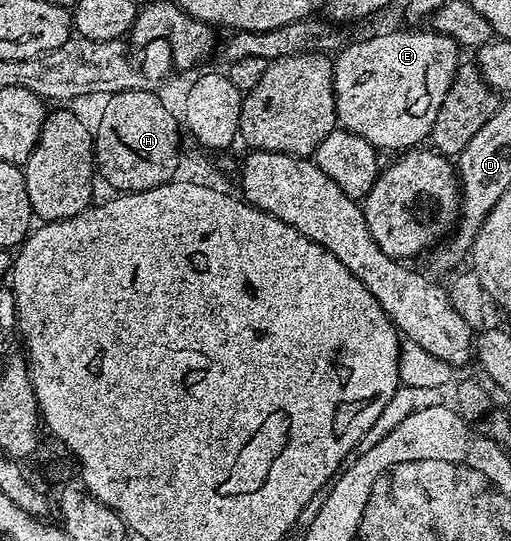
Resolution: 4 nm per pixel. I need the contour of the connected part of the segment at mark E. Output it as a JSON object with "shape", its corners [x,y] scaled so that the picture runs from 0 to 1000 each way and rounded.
{"shape":[[[798,52],[806,55],[759,55],[753,63],[736,63],[730,70],[712,70],[706,78],[683,76],[656,102],[654,120],[650,126],[650,146],[654,148],[654,170],[658,172],[658,224],[671,238],[693,244],[701,251],[714,255],[724,268],[736,272],[738,279],[775,277],[767,281],[789,281],[824,268],[822,262],[840,253],[845,244],[845,231],[857,214],[857,200],[865,200],[865,185],[873,185],[873,170],[881,170],[881,155],[892,139],[894,122],[902,120],[904,100],[902,87],[894,85],[890,74],[871,63],[855,63],[843,52]]]}

